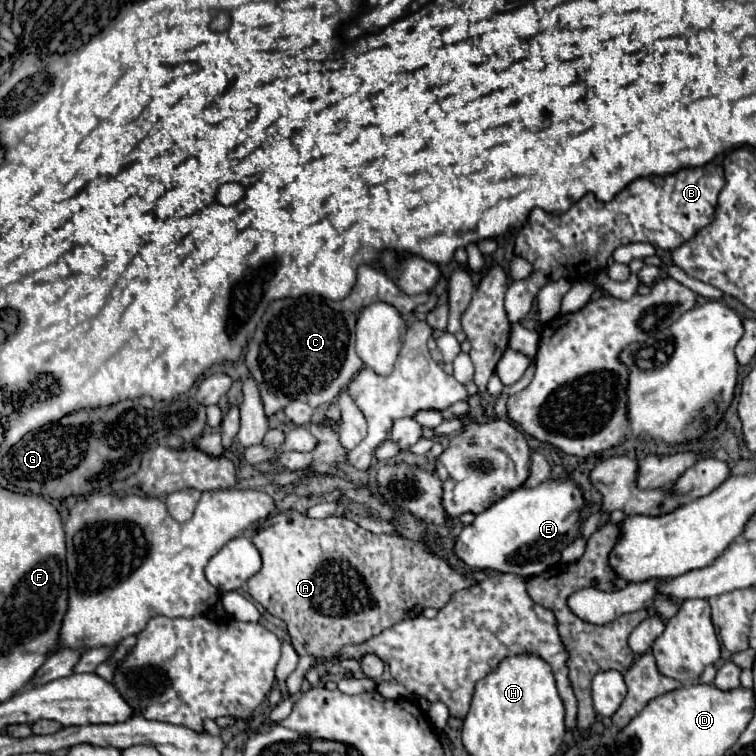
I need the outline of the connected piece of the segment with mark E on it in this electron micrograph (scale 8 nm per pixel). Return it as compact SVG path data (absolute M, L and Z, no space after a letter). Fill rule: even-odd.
M545 480L537 488L517 488L497 504L477 514L455 540L453 552L469 568L537 576L559 562L559 554L581 532L577 516L583 506L581 490L569 480Z

